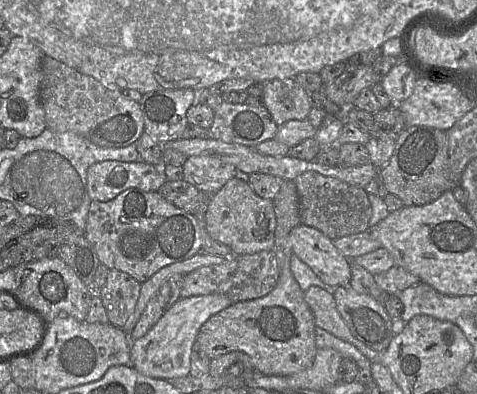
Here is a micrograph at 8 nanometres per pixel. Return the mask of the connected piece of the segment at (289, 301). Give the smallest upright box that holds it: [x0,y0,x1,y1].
[195,180,317,376]

